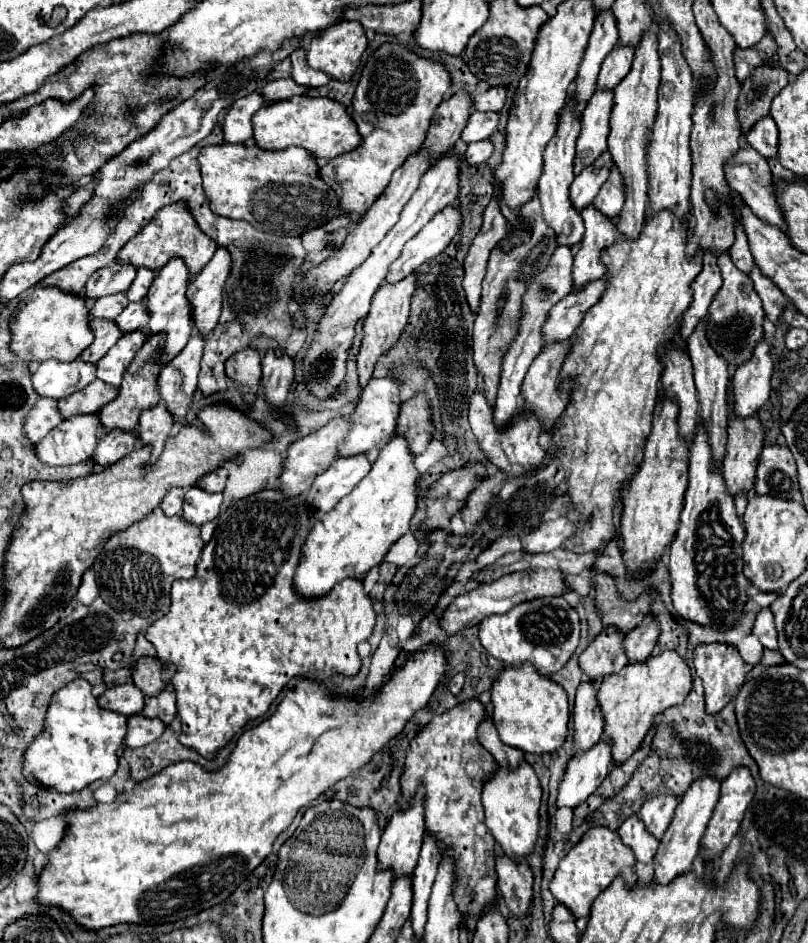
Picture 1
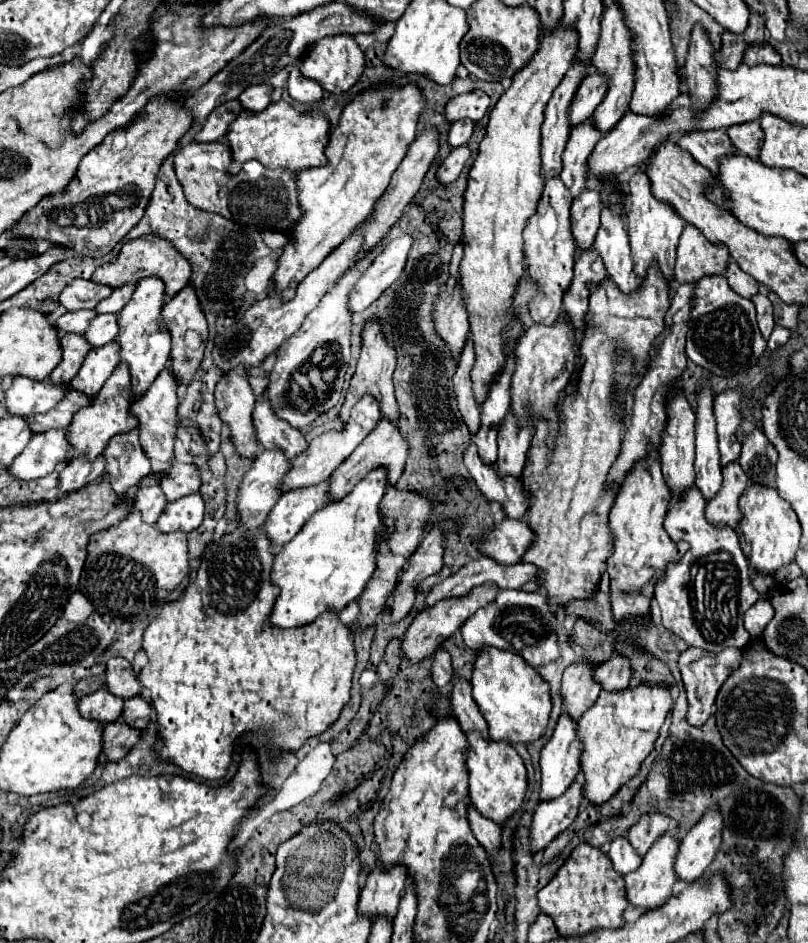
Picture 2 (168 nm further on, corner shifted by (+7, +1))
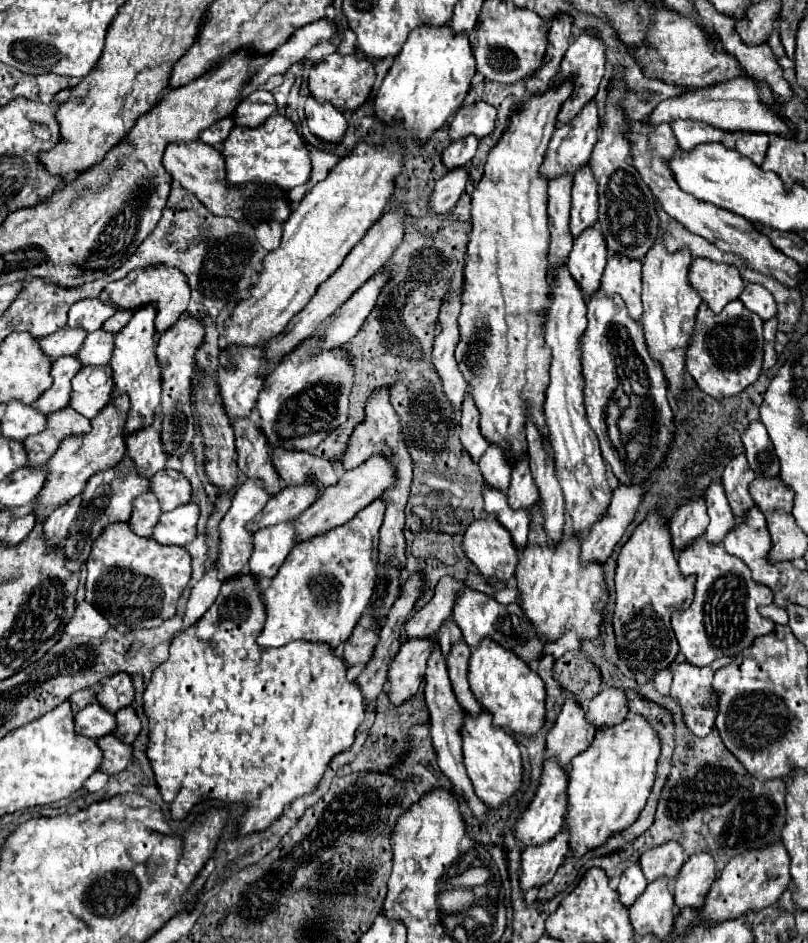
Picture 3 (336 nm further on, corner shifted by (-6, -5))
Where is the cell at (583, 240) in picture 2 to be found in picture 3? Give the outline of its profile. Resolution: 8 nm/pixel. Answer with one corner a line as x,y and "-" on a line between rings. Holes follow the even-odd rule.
598,228
584,230
570,252
568,270
578,282
586,300
600,290
600,276
606,266
606,242

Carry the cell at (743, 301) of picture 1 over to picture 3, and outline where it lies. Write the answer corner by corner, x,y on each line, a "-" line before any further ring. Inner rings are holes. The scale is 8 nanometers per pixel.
740,300
730,302
720,314
714,314
706,302
700,306
696,316
696,328
688,348
686,370
696,384
714,398
726,398
742,392
746,386
756,382
762,368
762,336
764,322
746,310

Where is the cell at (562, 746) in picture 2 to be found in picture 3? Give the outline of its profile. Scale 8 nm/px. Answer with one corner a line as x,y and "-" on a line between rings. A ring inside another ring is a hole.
554,760
544,762
544,770
540,776
536,794
534,794
530,806
522,812
522,816
516,818
516,822
512,826
512,834
522,842
522,846
540,846
562,830
564,814
566,814
566,786
568,786
566,770
560,768

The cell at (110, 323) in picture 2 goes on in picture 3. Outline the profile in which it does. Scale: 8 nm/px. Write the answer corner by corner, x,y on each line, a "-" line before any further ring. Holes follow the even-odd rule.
96,330
84,338
84,344
76,352
76,358
80,360
82,366
102,366
110,362
112,348
114,348
114,334

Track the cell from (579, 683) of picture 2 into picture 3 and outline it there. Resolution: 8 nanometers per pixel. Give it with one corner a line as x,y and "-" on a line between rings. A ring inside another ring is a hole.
572,696
566,698
556,724
546,734
544,760
554,758
558,766
568,768
576,754
582,754
594,740
594,728
586,722
584,710
574,702

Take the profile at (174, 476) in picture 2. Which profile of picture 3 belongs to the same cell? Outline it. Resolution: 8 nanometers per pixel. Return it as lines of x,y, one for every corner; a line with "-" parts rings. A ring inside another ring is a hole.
164,468
150,478
150,490
156,494
164,512
174,510
190,500
190,482
176,470

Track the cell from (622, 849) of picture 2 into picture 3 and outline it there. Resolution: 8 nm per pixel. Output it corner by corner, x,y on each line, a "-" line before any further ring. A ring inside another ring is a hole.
638,864
630,866
630,868
622,874
620,884
618,884
618,894
620,894
622,906
630,908
630,906
636,902
636,898
646,890
646,884
648,884
648,882
646,882
640,866
638,866

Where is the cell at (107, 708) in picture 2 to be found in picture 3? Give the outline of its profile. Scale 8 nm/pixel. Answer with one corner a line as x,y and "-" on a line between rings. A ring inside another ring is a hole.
96,702
88,704
74,716
74,728
86,738
102,738
116,728
116,718

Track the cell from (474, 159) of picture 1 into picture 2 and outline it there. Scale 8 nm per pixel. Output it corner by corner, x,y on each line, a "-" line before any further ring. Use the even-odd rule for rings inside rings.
469,146
453,148
451,154
445,158
445,162
439,166
437,180
443,182
443,184
449,184
449,182
457,180
459,174
461,174
461,170
463,170
465,164
469,162
469,158
471,158
471,150
469,150

